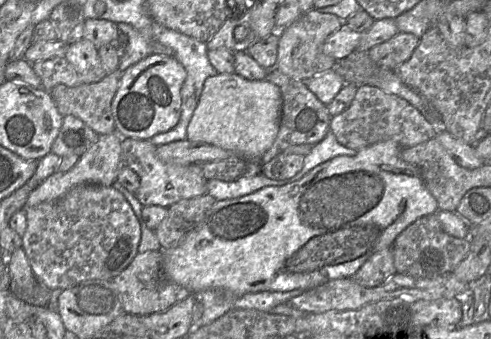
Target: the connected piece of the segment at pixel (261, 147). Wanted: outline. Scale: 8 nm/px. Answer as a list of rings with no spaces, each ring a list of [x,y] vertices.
[[[236,73],[217,74],[204,83],[186,140],[217,146],[244,160],[260,163],[277,137],[282,104],[280,89],[267,80],[249,81]]]

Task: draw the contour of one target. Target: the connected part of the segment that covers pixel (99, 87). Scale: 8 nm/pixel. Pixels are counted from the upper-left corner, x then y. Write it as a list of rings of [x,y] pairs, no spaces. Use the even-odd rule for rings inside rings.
[[[121,73],[106,74],[102,80],[75,87],[57,85],[51,95],[62,116],[74,116],[82,120],[98,135],[116,131],[111,111]]]

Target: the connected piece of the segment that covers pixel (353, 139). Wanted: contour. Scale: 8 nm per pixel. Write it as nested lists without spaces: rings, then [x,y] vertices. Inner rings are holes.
[[[368,85],[358,86],[351,105],[338,116],[331,117],[329,132],[340,145],[355,151],[384,142],[411,148],[436,137],[433,126],[415,107],[396,95]]]

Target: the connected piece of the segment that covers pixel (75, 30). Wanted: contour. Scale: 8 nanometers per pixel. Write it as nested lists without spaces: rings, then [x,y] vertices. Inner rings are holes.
[[[64,1],[55,6],[49,16],[59,41],[68,45],[83,38],[85,17],[81,6],[74,1]]]

